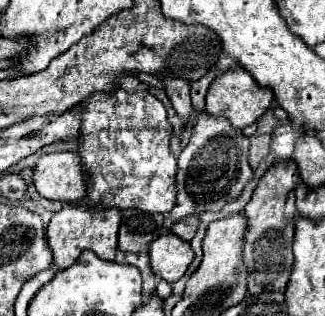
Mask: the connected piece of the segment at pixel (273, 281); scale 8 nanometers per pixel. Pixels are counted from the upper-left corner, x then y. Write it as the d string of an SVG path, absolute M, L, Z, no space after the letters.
M293 160L277 162L265 172L259 186L253 192L251 202L245 206L243 216L247 220L247 232L243 240L243 264L249 272L247 288L249 294L259 292L285 292L291 264L293 264L293 218L295 218L295 186L299 182L299 172Z

